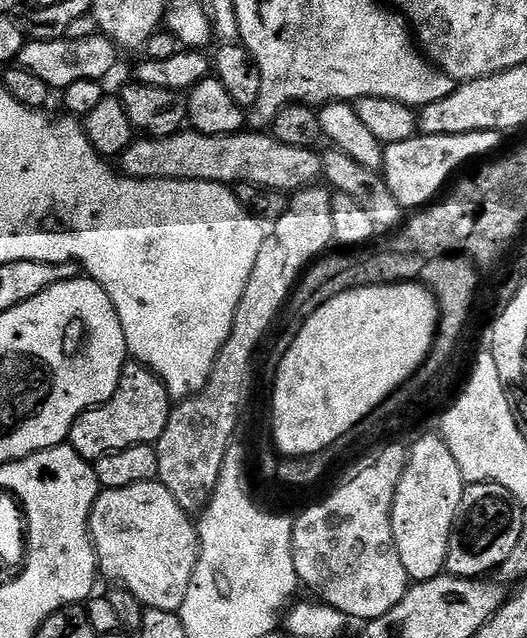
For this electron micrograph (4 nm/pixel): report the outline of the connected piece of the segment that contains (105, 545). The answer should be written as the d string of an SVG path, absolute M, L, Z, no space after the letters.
M159 482L150 484L139 484L138 486L126 486L125 488L109 488L101 491L97 496L94 506L92 507L92 517L88 519L88 530L92 533L92 545L96 547L96 563L98 572L101 577L104 576L108 582L115 582L119 587L130 590L130 594L134 594L134 598L138 598L138 602L145 608L157 608L158 610L170 610L171 612L179 612L182 602L186 602L186 594L190 586L190 578L196 569L196 559L200 557L200 538L198 535L197 525L188 517L189 513L174 498L174 494L170 494L170 490L166 490L166 486L162 486Z

